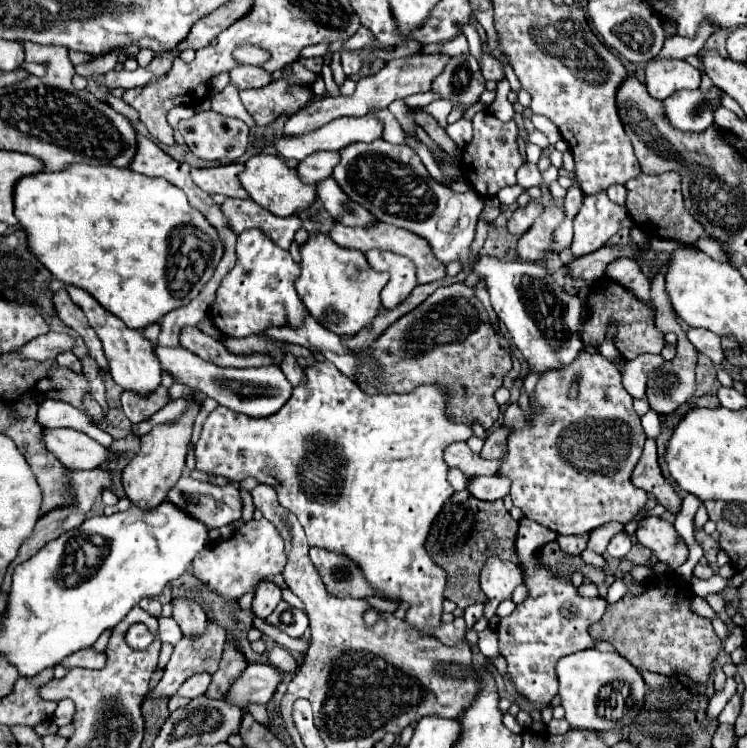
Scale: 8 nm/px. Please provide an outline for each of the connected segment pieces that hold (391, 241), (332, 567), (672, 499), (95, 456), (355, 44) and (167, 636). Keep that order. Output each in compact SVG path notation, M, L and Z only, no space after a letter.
M334 222L332 230L330 230L330 238L340 246L356 248L360 252L368 252L372 248L378 248L378 250L390 250L390 252L396 252L396 254L402 254L402 256L410 258L416 264L416 270L418 270L418 284L434 282L434 280L440 280L440 278L446 276L444 264L434 258L426 240L418 238L416 234L412 234L408 230L402 230L402 228L396 228L396 226L390 226L390 224L374 222L370 226L342 226L340 222Z
M310 548L310 558L332 596L338 598L374 596L374 590L370 590L370 584L364 580L358 566L346 556L322 548Z
M648 438L644 444L644 452L642 452L642 458L638 460L638 466L634 468L632 482L634 482L634 486L654 494L658 498L658 502L664 504L670 512L676 514L680 510L682 500L678 498L676 490L672 488L672 484L668 484L668 480L662 476L662 472L658 468L656 442L652 438Z
M44 428L42 442L66 468L90 470L116 456L112 450L92 440L88 434L72 428Z
M360 28L346 44L344 44L344 48L352 48L352 50L360 50L360 48L364 48L366 44L370 44L374 40L374 34L368 30L368 28Z
M160 618L160 634L158 638L162 642L170 642L170 644L178 644L182 640L182 630L180 626L176 624L174 618Z

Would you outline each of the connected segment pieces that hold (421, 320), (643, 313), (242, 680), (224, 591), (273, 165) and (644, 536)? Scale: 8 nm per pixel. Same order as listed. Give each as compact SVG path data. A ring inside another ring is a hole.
M462 282L438 288L418 308L384 330L374 342L374 358L382 364L382 372L368 380L368 368L360 368L358 384L362 390L372 388L382 394L410 392L420 384L432 384L444 390L446 414L452 422L476 420L490 430L500 418L494 390L502 386L506 372L512 368L512 360L498 344L482 302Z
M600 278L596 284L592 284L592 296L590 296L590 316L586 320L586 326L584 326L584 332L582 332L582 340L584 344L590 344L590 346L600 346L600 342L604 340L604 334L606 334L606 326L610 320L616 320L618 322L618 336L616 336L616 348L618 352L626 358L626 360L632 360L640 354L660 354L660 350L664 348L664 334L658 332L656 324L654 324L654 318L652 318L652 310L642 304L630 290L626 290L624 286L616 284L616 282L610 282L608 278Z
M251 664L230 686L224 700L234 706L240 706L240 710L246 710L248 704L266 704L278 684L280 672L274 670L270 664Z
M250 520L240 530L232 534L232 538L208 544L192 564L192 574L214 594L226 600L238 600L242 594L250 592L260 578L280 574L286 564L284 540L280 538L274 524L268 520Z
M256 154L256 156L252 156L250 160L246 160L246 168L244 168L244 172L238 174L238 178L240 178L240 184L244 186L244 190L248 192L248 196L256 204L270 210L276 216L296 214L296 212L308 208L316 198L316 186L302 184L298 180L298 174L294 172L294 168L288 168L274 154Z
M648 516L640 520L636 538L642 546L648 546L650 550L654 550L660 562L668 564L674 570L682 566L688 558L688 548L684 542L678 540L678 532L674 530L674 526L658 516Z

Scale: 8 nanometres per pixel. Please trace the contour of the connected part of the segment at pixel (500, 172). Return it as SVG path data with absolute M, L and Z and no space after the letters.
M476 112L472 118L474 124L474 138L464 148L464 154L460 158L460 168L464 180L470 182L470 186L482 196L490 198L496 196L498 190L504 186L516 184L516 170L524 164L522 154L518 150L518 126L514 120L502 122L498 118L492 118L488 112Z

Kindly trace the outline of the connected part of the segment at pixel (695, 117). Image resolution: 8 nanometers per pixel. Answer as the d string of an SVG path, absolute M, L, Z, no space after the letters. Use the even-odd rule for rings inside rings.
M712 88L710 92L700 92L700 90L678 90L676 94L672 94L670 98L664 100L664 114L666 120L682 130L682 132L704 132L708 126L712 126L714 122L714 108L720 104L720 90Z

